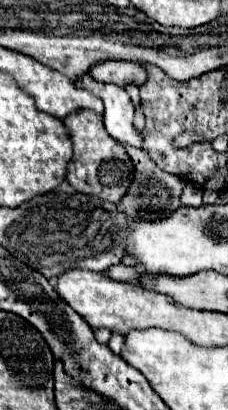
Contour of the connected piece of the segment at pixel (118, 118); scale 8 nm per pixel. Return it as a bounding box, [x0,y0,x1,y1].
[82,75,144,147]

